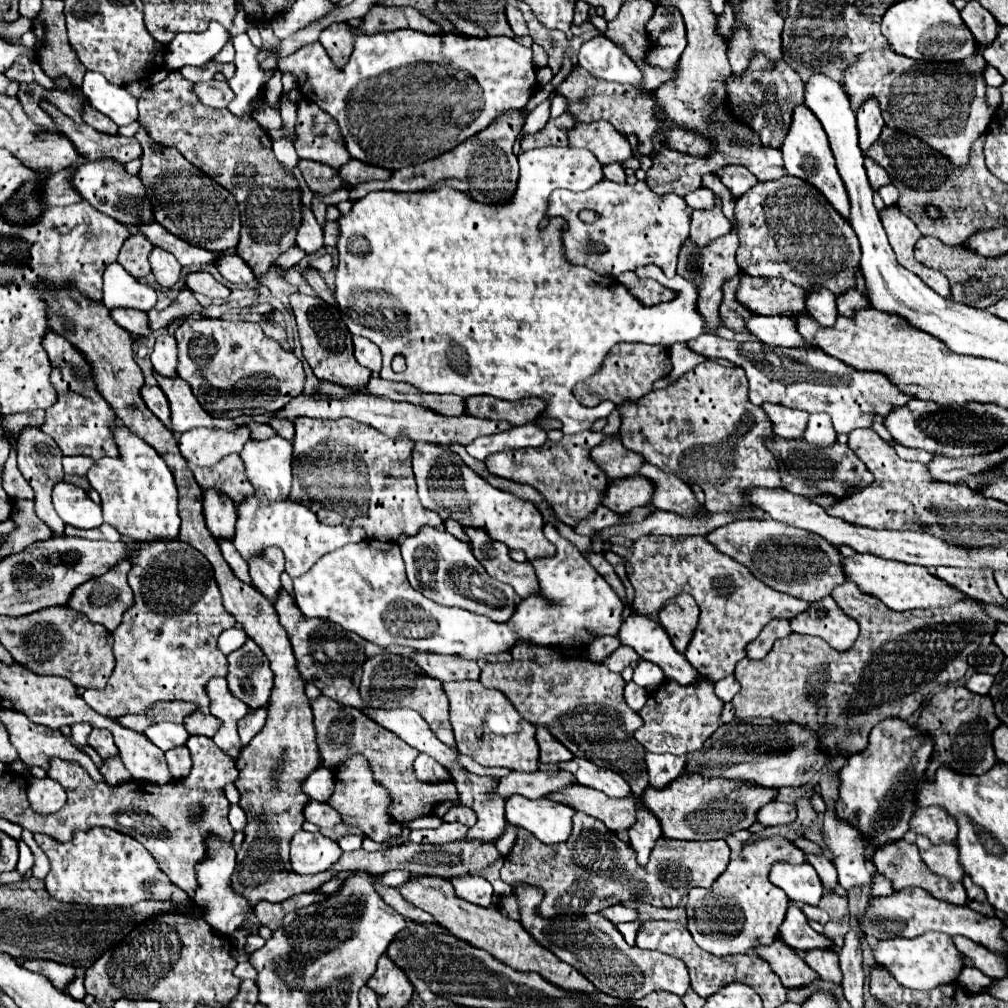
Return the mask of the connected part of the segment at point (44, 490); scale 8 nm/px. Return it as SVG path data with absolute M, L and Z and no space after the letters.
M24 427L20 431L20 437L18 437L18 467L20 467L20 473L24 475L24 479L28 479L30 487L34 489L36 493L36 513L38 517L48 525L52 527L52 531L56 535L62 533L62 527L64 527L64 521L56 515L54 507L52 507L52 501L50 501L50 495L52 495L52 489L58 481L64 479L64 471L62 471L62 453L60 453L60 447L56 445L56 441L52 441L52 437L48 437L40 427Z

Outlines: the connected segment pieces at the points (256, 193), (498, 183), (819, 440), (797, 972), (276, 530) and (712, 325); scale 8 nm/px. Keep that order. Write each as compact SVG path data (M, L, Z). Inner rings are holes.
M170 71L164 81L148 85L138 99L138 121L148 129L152 141L178 149L192 165L236 197L242 215L236 253L250 265L256 277L264 275L274 263L290 269L306 256L296 246L296 233L302 221L302 187L294 173L288 173L276 161L270 135L252 117L264 97L252 101L252 111L248 115L236 117L228 109L200 105L196 93L192 93L192 85L194 83L184 79L180 71Z
M508 111L500 115L498 119L494 119L494 123L490 123L484 131L480 131L478 135L470 137L468 141L460 143L458 147L454 147L452 151L436 159L394 171L388 181L368 181L368 183L350 187L350 199L356 201L360 197L366 197L372 191L382 191L382 189L422 191L448 177L454 177L468 185L468 195L474 201L486 203L486 205L504 205L512 199L518 185L518 157L514 155L514 143L522 135L522 127L524 127L524 115L520 115L520 111Z
M810 415L804 439L818 447L830 447L836 443L836 431L828 415Z
M780 939L772 945L754 945L752 953L770 963L772 971L782 979L784 987L802 987L818 979L818 975L796 953L796 949L788 949L788 945L784 945Z
M278 435L256 441L248 439L242 453L240 453L248 481L254 485L256 493L248 497L244 503L238 505L238 523L236 535L232 543L242 553L244 559L262 553L268 545L278 545L286 557L286 573L290 577L304 575L322 555L344 547L346 543L356 543L366 539L364 529L360 527L330 527L316 519L316 515L300 503L290 501L290 487L292 487L292 441L286 441Z
M724 235L716 241L712 241L706 249L698 249L692 245L690 239L686 239L682 251L680 251L680 259L678 259L678 273L686 279L694 279L700 283L700 293L698 293L698 309L706 321L706 331L712 335L718 335L720 331L720 315L718 315L718 307L722 301L722 283L728 277L734 277L738 269L736 265L736 249L738 249L738 237L736 235ZM702 275L702 279L700 279Z

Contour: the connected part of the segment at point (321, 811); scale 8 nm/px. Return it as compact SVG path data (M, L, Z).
M312 799L304 807L304 817L306 817L306 821L310 821L318 827L334 827L336 823L340 823L340 815L328 803L312 801Z

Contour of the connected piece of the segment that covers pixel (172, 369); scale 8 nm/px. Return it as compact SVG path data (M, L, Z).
M160 335L156 339L154 351L150 355L152 365L156 369L156 373L160 373L162 377L176 377L176 339L172 335Z

